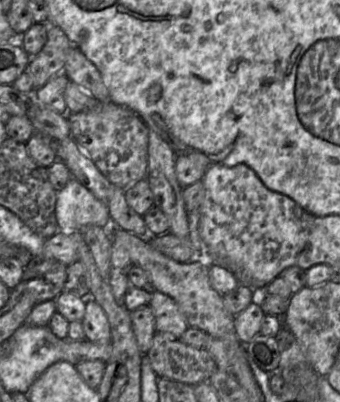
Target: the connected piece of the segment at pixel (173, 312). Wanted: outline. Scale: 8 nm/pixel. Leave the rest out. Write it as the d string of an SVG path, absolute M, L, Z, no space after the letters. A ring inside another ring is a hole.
M151 290L149 306L155 317L156 332L180 338L189 327L178 305L166 294Z

